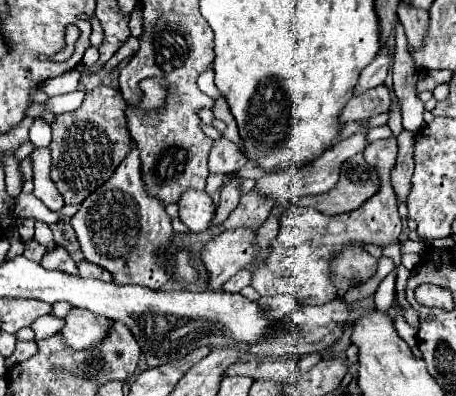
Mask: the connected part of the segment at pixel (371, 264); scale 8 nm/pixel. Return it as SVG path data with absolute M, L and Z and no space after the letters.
M344 248L332 264L332 282L338 290L350 290L354 282L366 282L376 274L378 260L362 248Z

